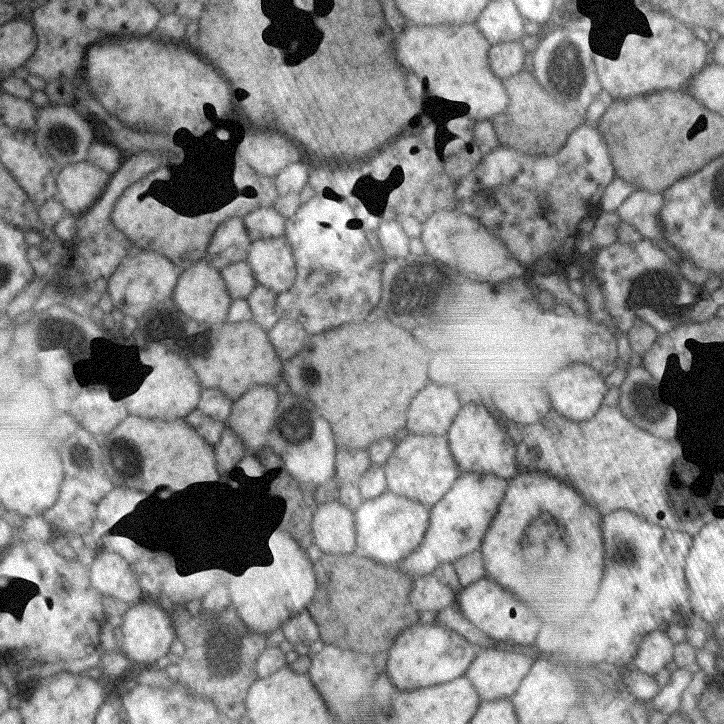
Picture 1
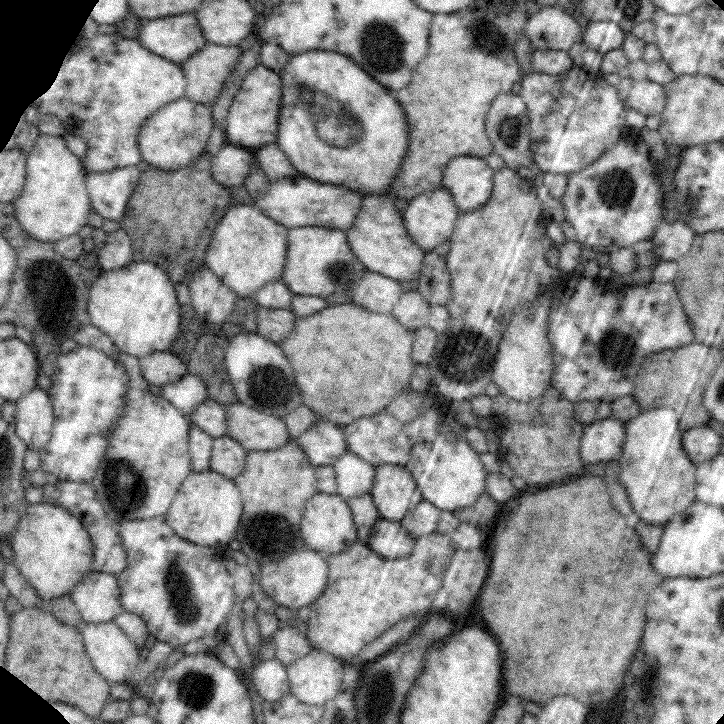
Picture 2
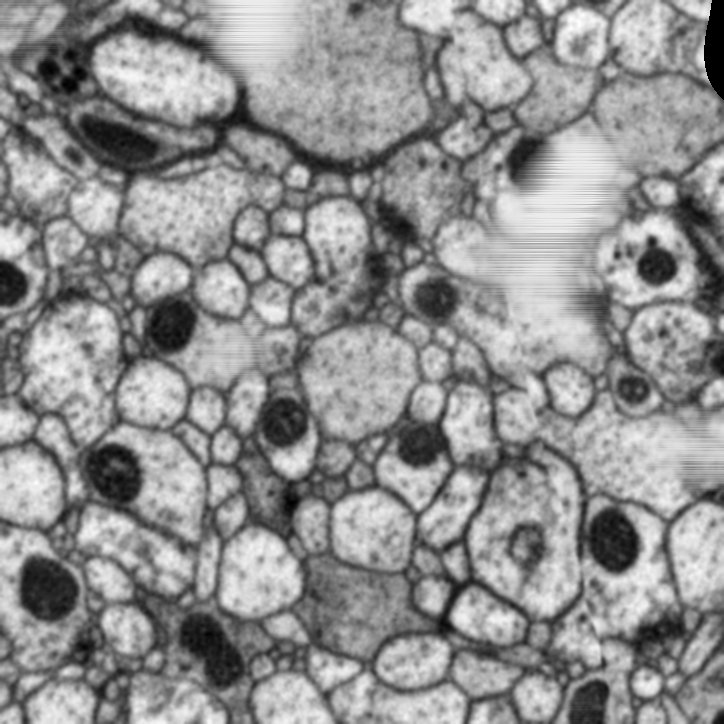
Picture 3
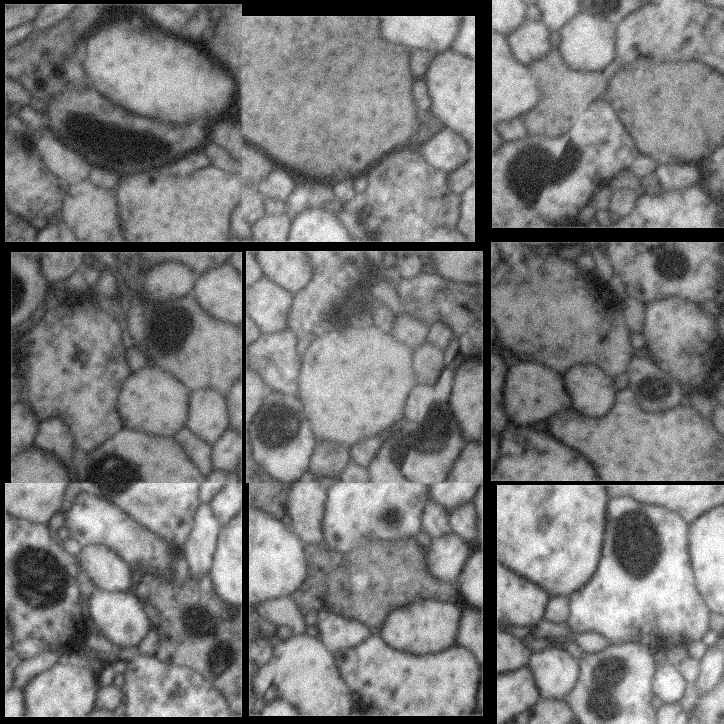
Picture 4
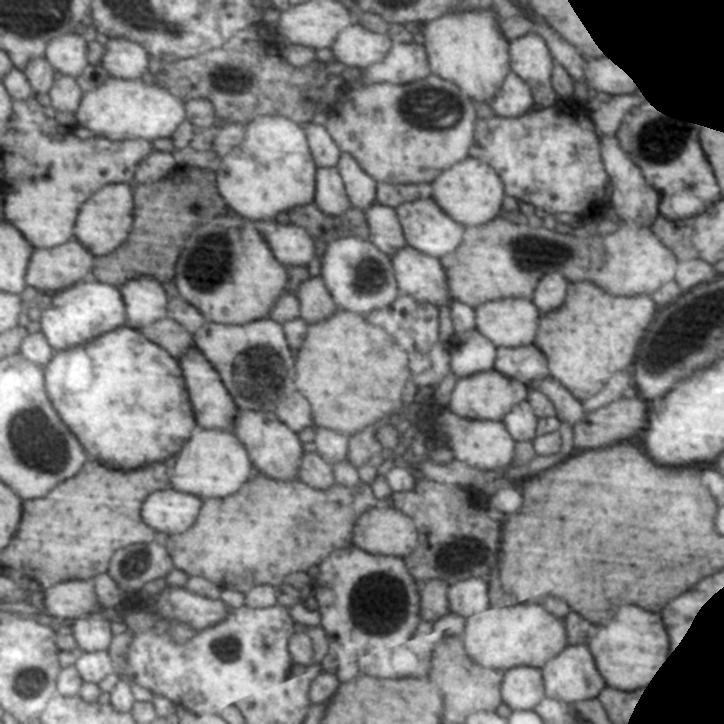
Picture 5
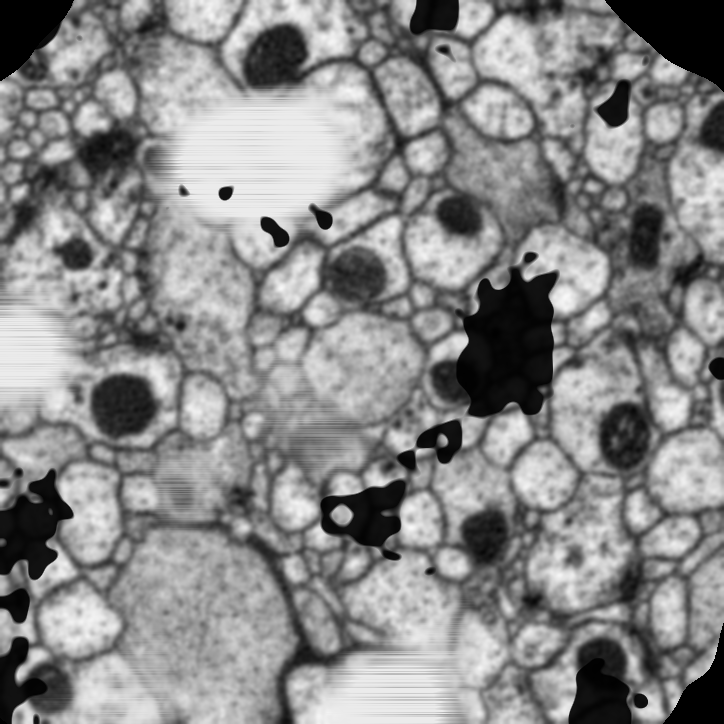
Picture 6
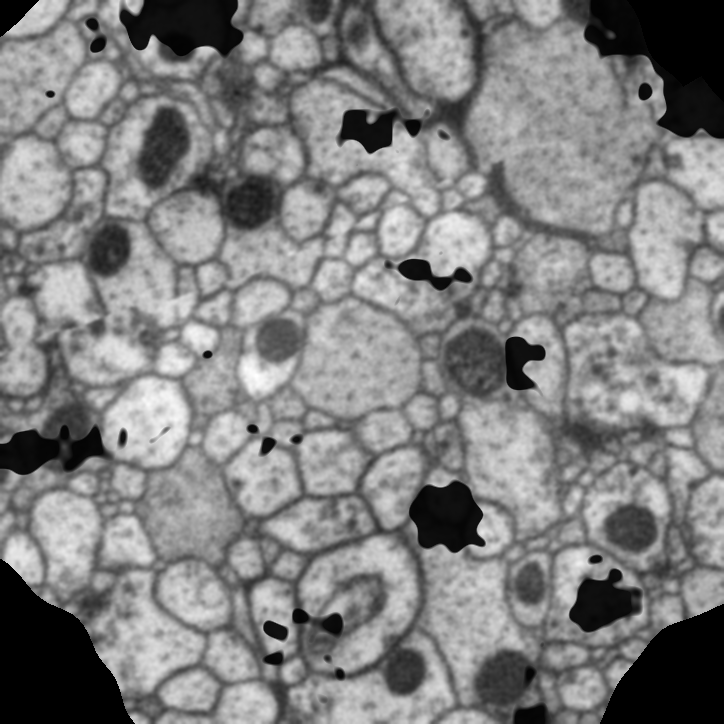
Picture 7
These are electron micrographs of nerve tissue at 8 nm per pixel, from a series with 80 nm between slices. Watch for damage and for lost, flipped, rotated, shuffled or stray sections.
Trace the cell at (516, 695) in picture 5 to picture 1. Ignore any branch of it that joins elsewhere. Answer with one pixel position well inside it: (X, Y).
(506, 60)

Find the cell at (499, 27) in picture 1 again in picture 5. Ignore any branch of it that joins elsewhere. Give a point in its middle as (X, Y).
(571, 674)

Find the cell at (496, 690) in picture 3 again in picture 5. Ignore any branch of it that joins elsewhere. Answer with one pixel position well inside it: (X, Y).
(49, 270)

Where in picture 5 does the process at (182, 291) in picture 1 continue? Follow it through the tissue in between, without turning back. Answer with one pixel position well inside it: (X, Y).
(509, 321)

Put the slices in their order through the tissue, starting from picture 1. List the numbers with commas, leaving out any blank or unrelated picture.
1, 7, 2, 3, 4, 6, 5

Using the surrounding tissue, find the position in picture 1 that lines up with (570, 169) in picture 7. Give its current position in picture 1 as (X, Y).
(345, 91)

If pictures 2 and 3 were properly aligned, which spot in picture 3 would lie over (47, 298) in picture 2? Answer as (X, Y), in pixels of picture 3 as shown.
(207, 653)

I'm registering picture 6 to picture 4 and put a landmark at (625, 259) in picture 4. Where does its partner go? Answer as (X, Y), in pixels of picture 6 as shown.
(109, 285)

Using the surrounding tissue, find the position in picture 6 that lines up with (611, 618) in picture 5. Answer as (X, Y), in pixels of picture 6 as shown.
(110, 606)

